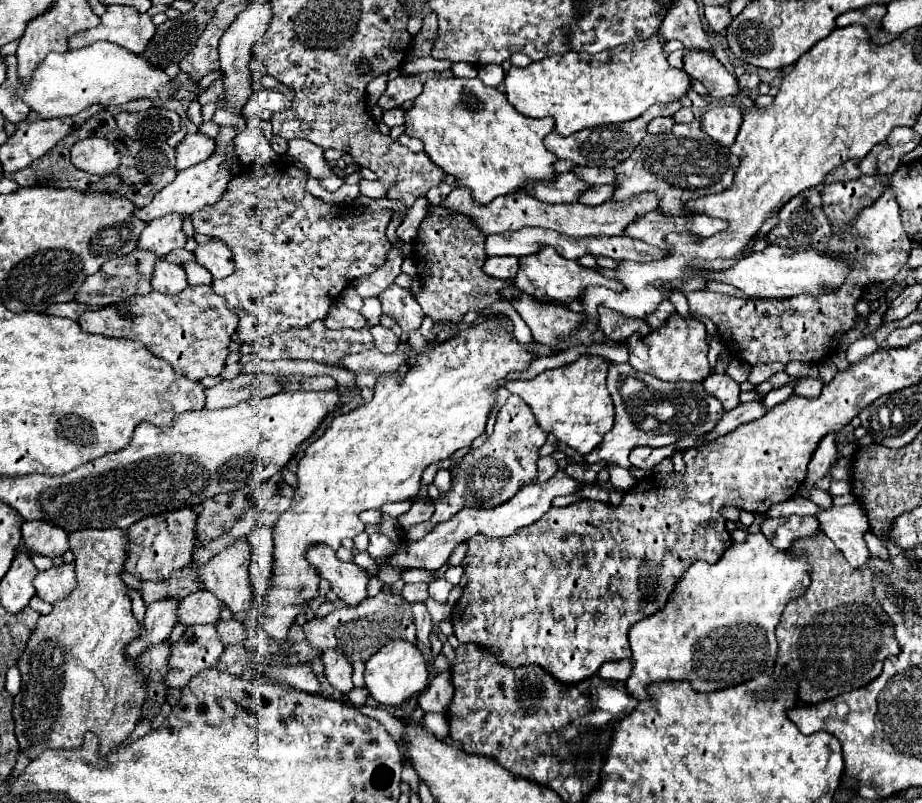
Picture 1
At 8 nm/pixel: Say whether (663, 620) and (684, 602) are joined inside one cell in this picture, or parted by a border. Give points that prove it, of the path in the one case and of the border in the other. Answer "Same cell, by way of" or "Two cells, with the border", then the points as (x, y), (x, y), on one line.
Same cell, by way of (672, 608)

